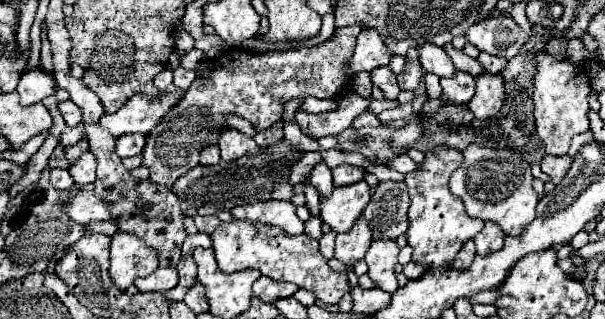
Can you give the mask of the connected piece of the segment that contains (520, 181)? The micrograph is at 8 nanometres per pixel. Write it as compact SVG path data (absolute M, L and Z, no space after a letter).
M470 144L464 150L462 166L450 178L450 192L464 202L464 210L470 218L484 222L496 222L504 234L518 236L534 218L538 194L532 190L530 166L512 150L492 150Z

